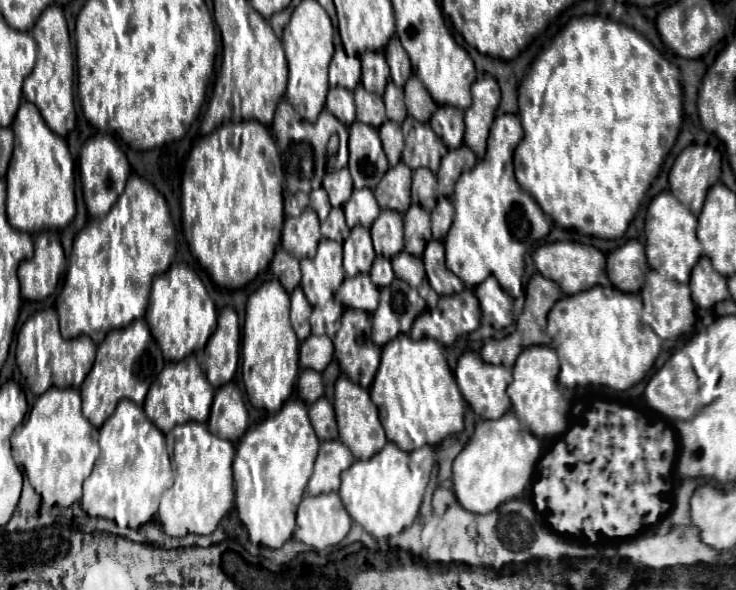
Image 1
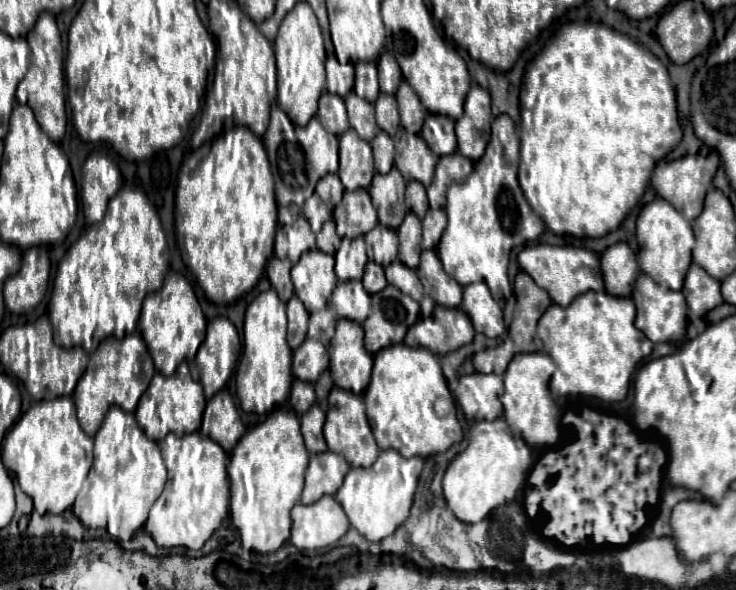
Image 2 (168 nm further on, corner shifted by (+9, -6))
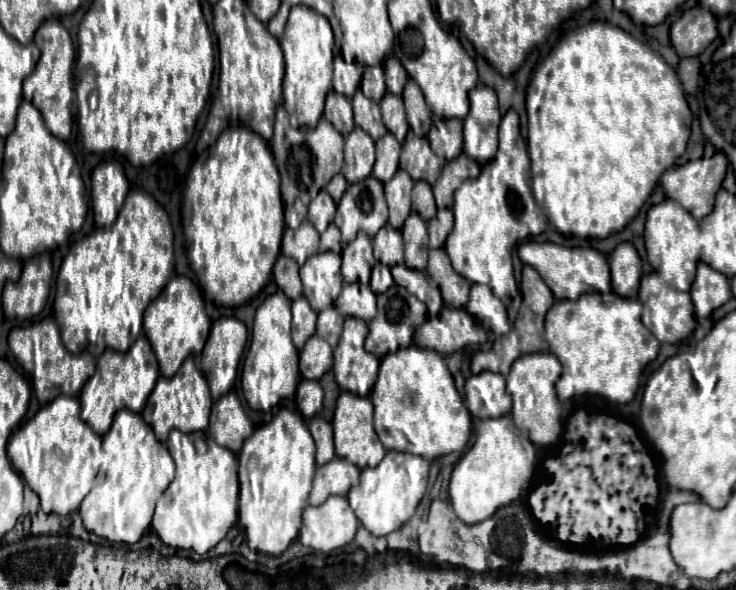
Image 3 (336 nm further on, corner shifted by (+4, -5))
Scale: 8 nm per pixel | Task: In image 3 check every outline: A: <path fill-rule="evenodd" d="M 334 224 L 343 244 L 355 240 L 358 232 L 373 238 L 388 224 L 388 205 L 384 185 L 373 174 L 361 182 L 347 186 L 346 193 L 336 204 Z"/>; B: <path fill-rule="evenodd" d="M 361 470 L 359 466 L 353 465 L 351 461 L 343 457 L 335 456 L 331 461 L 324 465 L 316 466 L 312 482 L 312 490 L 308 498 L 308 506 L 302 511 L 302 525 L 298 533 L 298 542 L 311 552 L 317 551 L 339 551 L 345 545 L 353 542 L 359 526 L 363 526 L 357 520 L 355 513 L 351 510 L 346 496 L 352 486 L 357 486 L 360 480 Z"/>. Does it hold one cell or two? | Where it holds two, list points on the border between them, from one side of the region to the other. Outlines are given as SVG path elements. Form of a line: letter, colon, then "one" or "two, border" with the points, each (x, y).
A: one
B: two, border (339, 495), (329, 495), (320, 504), (308, 505)

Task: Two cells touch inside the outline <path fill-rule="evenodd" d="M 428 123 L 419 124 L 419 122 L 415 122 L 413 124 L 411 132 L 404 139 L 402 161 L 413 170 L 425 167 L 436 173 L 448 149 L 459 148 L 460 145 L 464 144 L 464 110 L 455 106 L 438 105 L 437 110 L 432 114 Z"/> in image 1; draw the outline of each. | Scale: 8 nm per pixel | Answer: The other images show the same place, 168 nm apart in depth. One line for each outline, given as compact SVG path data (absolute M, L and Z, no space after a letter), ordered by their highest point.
M438 105L429 120L431 129L447 149L459 148L464 144L464 110L449 105Z
M415 122L404 139L402 161L413 170L425 167L436 173L446 152L447 147L432 131L431 125Z

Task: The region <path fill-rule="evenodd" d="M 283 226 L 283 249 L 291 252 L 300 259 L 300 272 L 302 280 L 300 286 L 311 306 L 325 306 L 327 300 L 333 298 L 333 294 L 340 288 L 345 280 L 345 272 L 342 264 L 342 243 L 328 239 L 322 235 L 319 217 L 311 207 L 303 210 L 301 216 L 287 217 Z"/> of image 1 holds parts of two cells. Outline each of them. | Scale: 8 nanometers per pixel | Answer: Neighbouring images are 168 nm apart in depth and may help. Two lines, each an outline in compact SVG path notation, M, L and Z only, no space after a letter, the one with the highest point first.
M311 207L303 210L301 216L287 217L283 226L283 249L296 258L315 256L323 235L319 217Z
M322 237L315 256L300 259L300 286L311 306L325 306L345 280L342 243Z

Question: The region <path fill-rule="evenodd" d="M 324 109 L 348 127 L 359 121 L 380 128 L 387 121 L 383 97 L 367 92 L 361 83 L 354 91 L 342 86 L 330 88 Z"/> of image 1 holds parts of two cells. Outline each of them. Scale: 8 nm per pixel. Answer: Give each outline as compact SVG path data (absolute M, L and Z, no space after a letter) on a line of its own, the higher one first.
M358 85L354 90L356 121L380 128L387 121L383 97L367 92L365 87Z
M342 86L330 88L324 109L327 109L339 122L349 127L350 124L356 121L354 91Z

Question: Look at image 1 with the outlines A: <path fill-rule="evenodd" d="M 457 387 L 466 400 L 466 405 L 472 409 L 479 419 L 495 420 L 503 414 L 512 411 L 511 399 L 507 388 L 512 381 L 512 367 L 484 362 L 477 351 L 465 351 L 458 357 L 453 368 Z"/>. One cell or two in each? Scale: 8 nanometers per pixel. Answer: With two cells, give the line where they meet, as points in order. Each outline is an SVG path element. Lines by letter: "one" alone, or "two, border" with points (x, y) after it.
A: one

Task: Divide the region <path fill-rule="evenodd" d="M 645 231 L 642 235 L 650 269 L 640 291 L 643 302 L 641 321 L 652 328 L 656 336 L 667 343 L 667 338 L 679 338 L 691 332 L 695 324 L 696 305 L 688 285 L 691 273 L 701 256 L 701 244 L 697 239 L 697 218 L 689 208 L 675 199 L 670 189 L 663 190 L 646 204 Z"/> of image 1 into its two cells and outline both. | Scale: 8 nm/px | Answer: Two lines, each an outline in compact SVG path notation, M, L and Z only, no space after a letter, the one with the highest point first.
M670 189L663 190L646 204L645 231L642 235L647 254L647 265L683 284L690 282L691 273L701 256L701 244L697 239L697 218L689 208L675 199Z
M648 269L646 278L640 291L643 302L641 321L652 328L656 336L667 343L667 338L679 338L687 332L691 332L695 324L695 312L698 313L696 305L691 297L688 284L676 282L673 278L664 276L656 270Z

